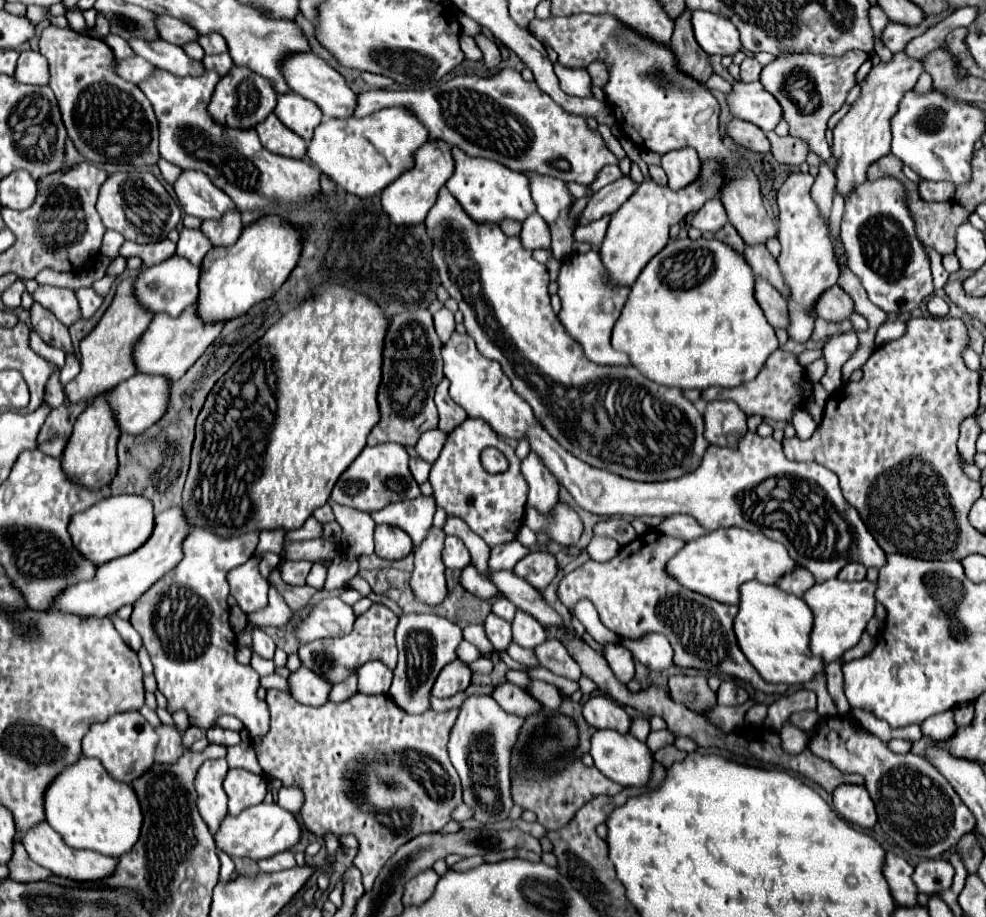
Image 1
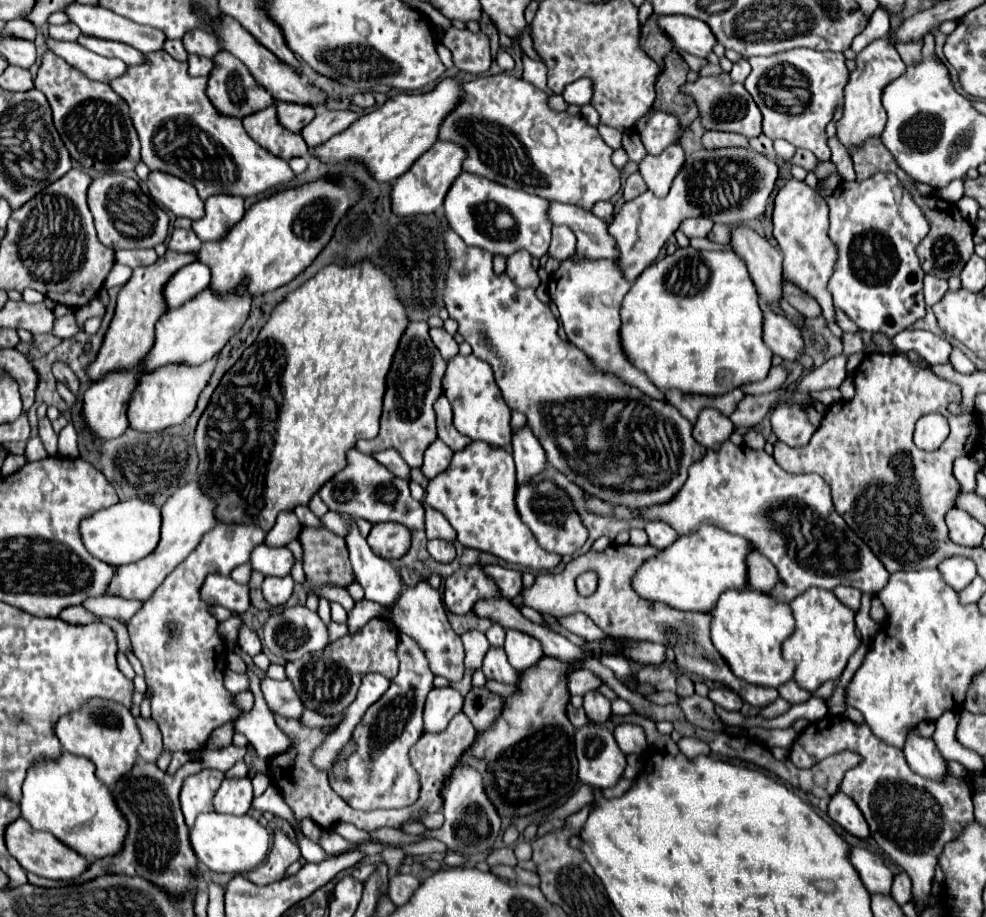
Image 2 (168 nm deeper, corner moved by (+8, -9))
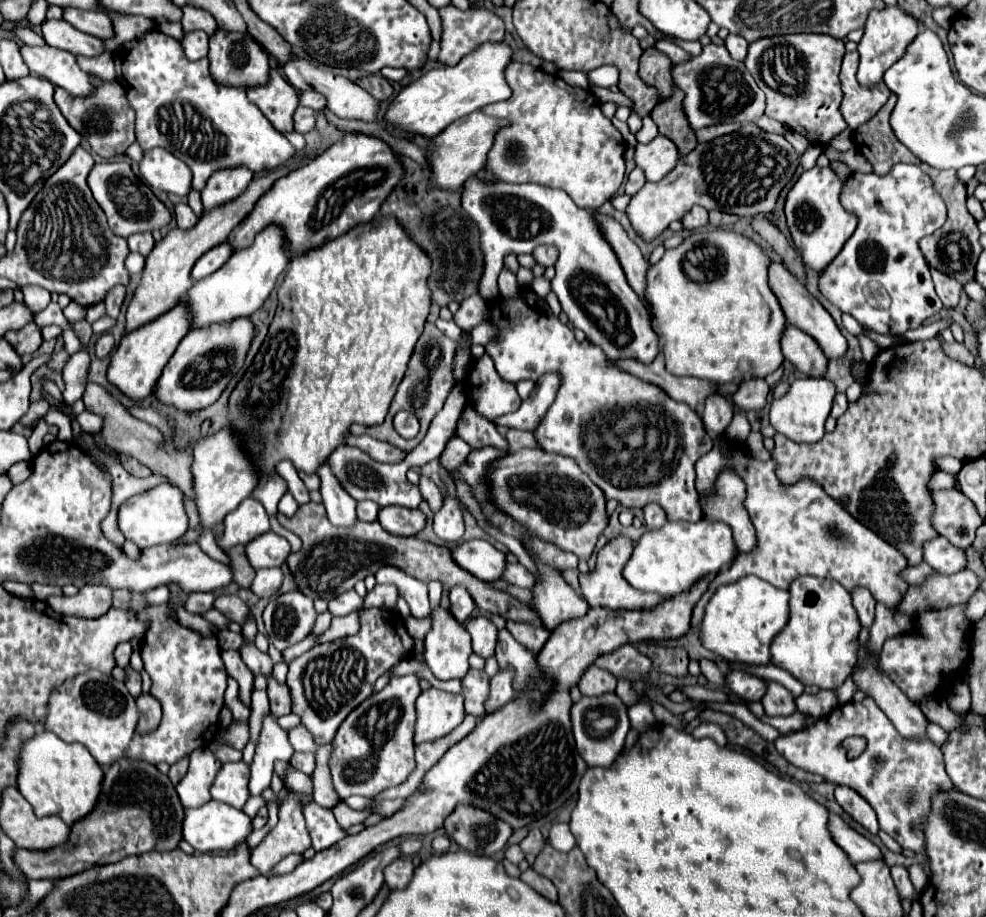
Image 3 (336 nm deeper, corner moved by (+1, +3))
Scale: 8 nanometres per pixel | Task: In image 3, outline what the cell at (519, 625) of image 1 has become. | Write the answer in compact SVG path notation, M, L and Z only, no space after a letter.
M507 622L507 630L533 654L537 654L549 638L549 632L545 628L535 628L527 622Z

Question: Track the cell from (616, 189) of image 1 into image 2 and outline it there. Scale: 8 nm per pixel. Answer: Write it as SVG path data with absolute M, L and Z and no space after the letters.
M554 226L552 228L552 242L548 248L548 256L562 262L570 258L576 250L576 236L568 226Z

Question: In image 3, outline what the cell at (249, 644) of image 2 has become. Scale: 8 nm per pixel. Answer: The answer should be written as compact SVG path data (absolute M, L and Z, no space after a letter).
M221 594L221 596L215 600L215 608L221 610L227 618L231 618L233 622L237 622L237 624L241 624L241 626L251 618L249 606L247 606L241 598L237 598L237 596Z

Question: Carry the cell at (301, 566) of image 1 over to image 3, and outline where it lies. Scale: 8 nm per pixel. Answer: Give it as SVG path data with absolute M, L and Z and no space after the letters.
M263 568L257 572L251 590L261 598L271 598L279 592L283 582L283 570L281 568Z

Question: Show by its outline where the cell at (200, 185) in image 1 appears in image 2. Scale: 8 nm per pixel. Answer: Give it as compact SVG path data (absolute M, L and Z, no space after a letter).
M150 172L146 186L150 198L176 216L186 216L190 220L204 216L204 202L192 184L166 172Z

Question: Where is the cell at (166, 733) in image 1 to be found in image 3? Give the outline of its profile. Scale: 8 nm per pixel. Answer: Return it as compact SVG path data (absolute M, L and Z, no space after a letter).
M141 694L137 698L137 708L141 714L137 734L155 732L159 728L159 720L161 720L161 704L151 694Z

